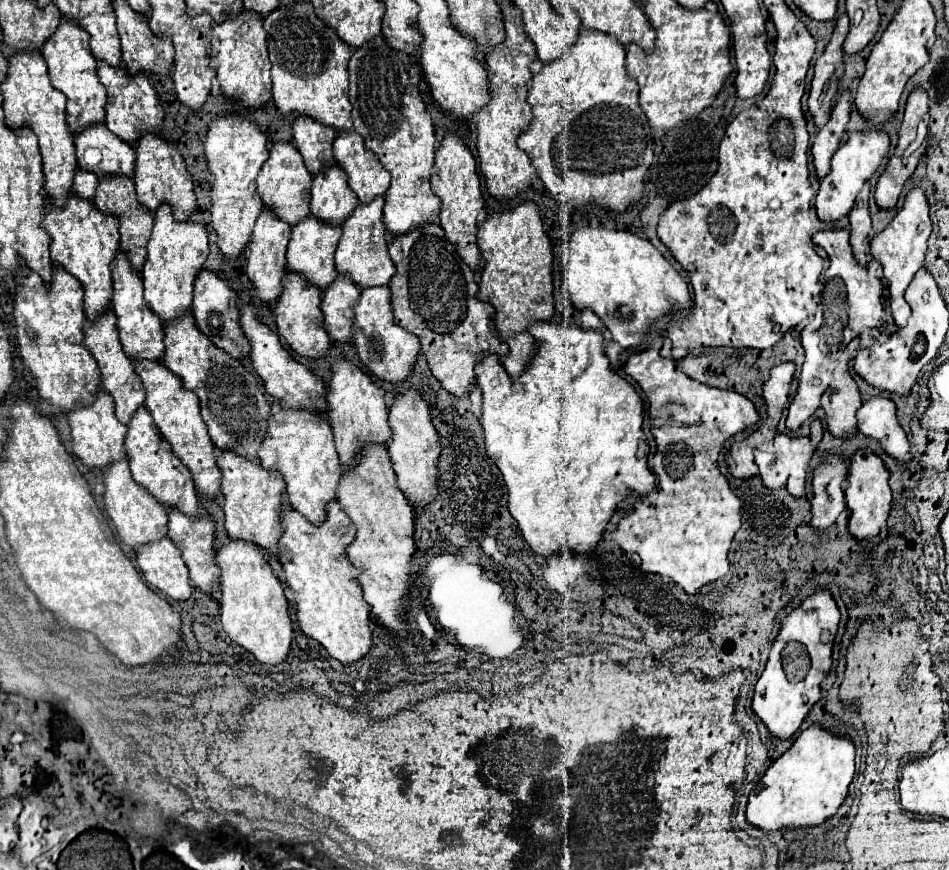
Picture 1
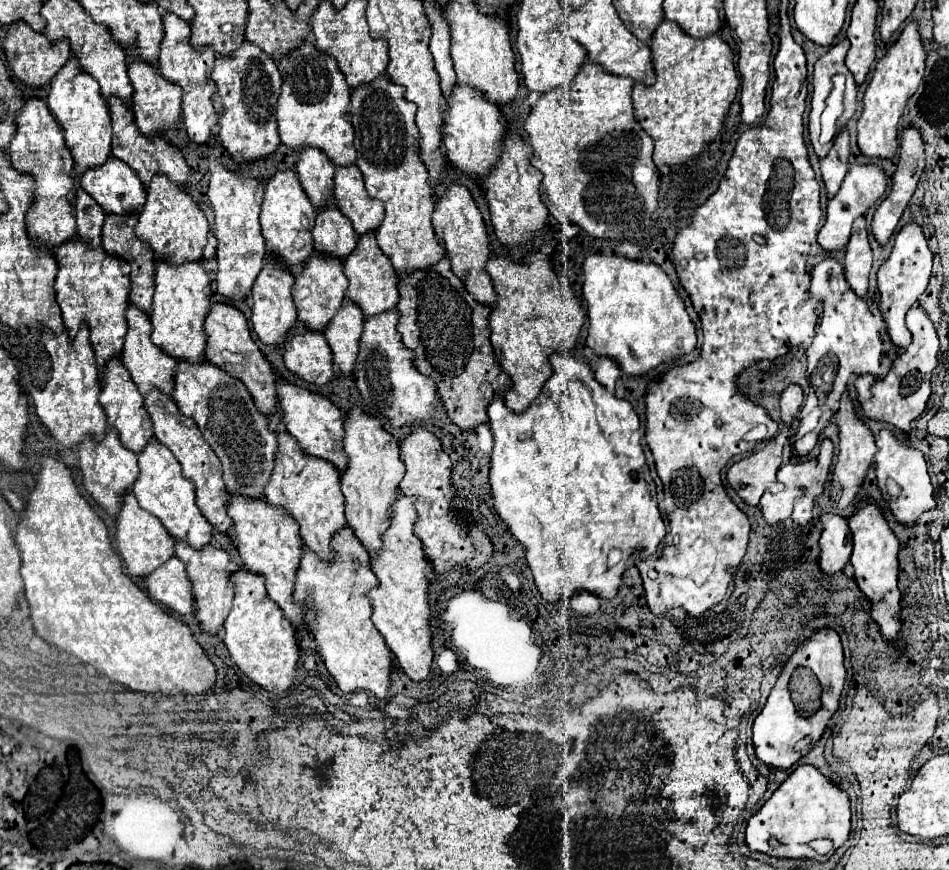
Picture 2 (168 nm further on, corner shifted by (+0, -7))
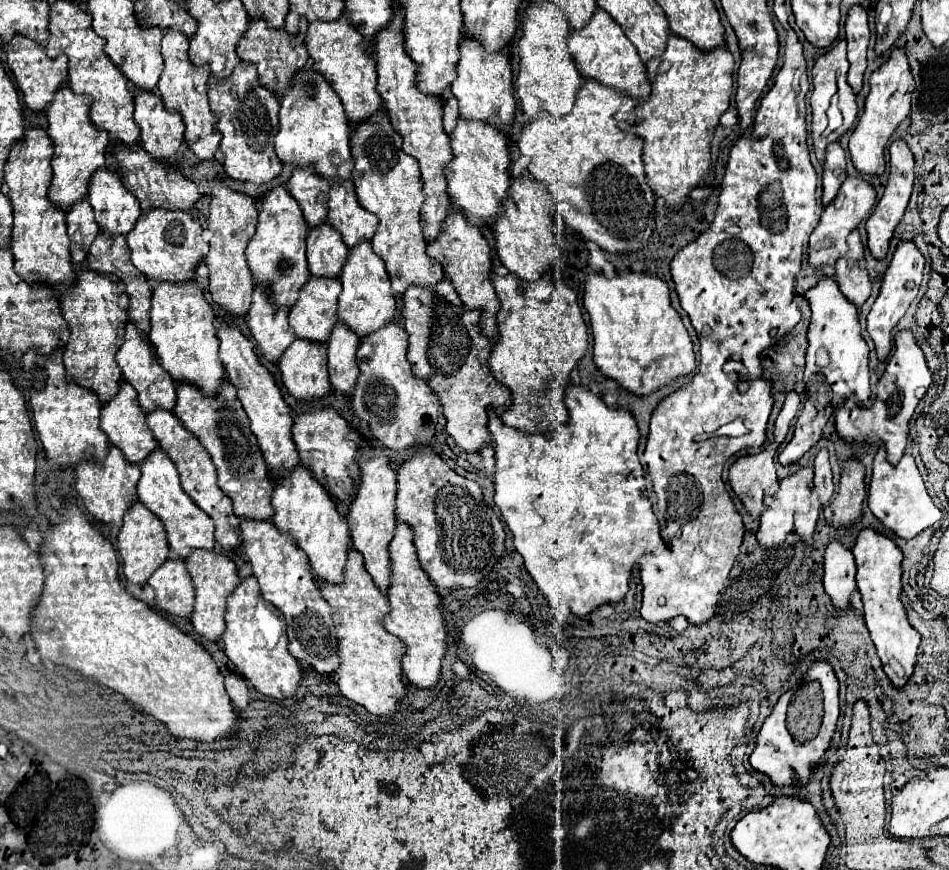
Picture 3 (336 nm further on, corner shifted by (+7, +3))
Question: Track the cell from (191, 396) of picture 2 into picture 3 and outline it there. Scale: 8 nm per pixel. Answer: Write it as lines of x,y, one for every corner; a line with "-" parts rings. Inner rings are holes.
229,380
221,382
221,388
213,396
205,396
195,384
179,382
177,384
177,404
173,414
191,430
201,444
211,454
217,474
219,474
219,488
225,496
233,500
235,516
245,518
271,518
271,490
273,482
269,476
269,468
261,454
255,434
249,428
249,418
237,398
237,390

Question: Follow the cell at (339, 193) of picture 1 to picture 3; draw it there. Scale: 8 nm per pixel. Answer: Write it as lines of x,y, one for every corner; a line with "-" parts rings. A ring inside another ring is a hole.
319,224
307,236
307,262
313,276
339,276
347,260
347,246
333,226

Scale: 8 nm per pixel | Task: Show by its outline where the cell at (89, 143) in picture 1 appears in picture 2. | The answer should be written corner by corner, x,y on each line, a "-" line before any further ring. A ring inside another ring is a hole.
110,156
106,164
88,170
82,176
80,186
100,204
106,214
136,216
146,200
146,188
134,170
114,156

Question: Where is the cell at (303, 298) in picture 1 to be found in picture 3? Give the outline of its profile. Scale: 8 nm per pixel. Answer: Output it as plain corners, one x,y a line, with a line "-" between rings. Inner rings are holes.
297,338
279,358
287,390
301,400
321,398
331,390
327,376
327,348
323,342

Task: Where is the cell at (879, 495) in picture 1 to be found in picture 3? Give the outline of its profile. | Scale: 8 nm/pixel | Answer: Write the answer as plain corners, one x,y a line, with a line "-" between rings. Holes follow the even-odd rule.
871,526
859,532
851,552
857,562
857,588
861,592
865,622
867,622
871,640
883,662
885,674
891,678
891,682
897,688
901,688
913,672
917,648
921,642
921,636
909,624
905,606
901,602
901,558
903,554
891,538
887,538
881,532
875,532

